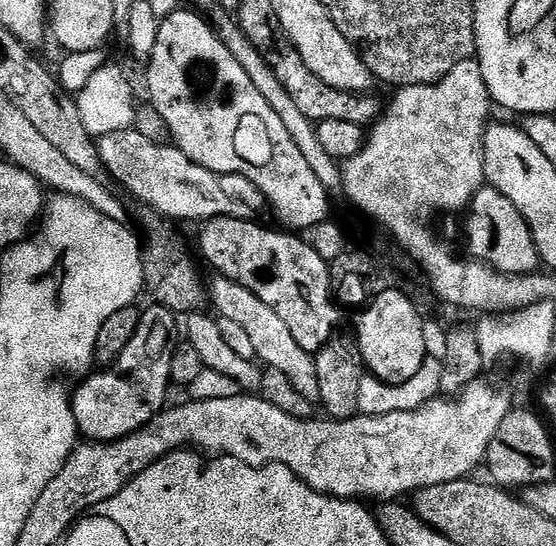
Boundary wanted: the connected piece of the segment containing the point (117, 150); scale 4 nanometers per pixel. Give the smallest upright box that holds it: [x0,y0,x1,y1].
[96,128,267,223]

